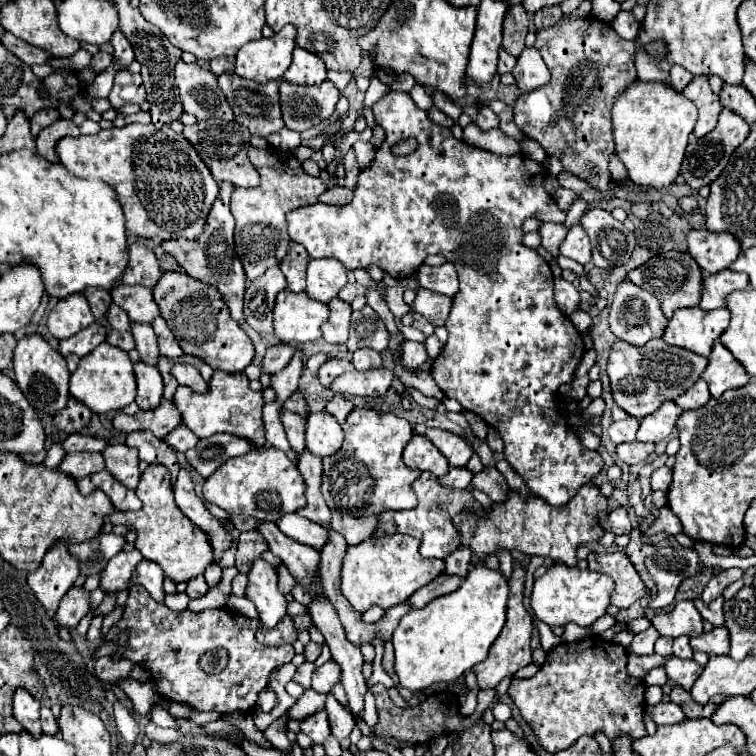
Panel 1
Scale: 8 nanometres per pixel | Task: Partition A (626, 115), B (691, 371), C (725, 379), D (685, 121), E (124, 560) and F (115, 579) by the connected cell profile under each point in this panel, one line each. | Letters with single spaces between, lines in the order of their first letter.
A D
B
C
E F

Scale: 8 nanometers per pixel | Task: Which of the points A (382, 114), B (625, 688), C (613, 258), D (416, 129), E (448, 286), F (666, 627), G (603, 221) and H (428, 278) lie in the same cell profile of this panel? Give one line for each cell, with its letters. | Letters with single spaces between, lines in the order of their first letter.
A D
B
C G
E H
F

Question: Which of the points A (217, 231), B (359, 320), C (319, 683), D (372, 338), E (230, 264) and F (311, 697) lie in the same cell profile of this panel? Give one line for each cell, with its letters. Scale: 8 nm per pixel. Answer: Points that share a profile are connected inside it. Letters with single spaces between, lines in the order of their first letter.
A E
B D
C
F

